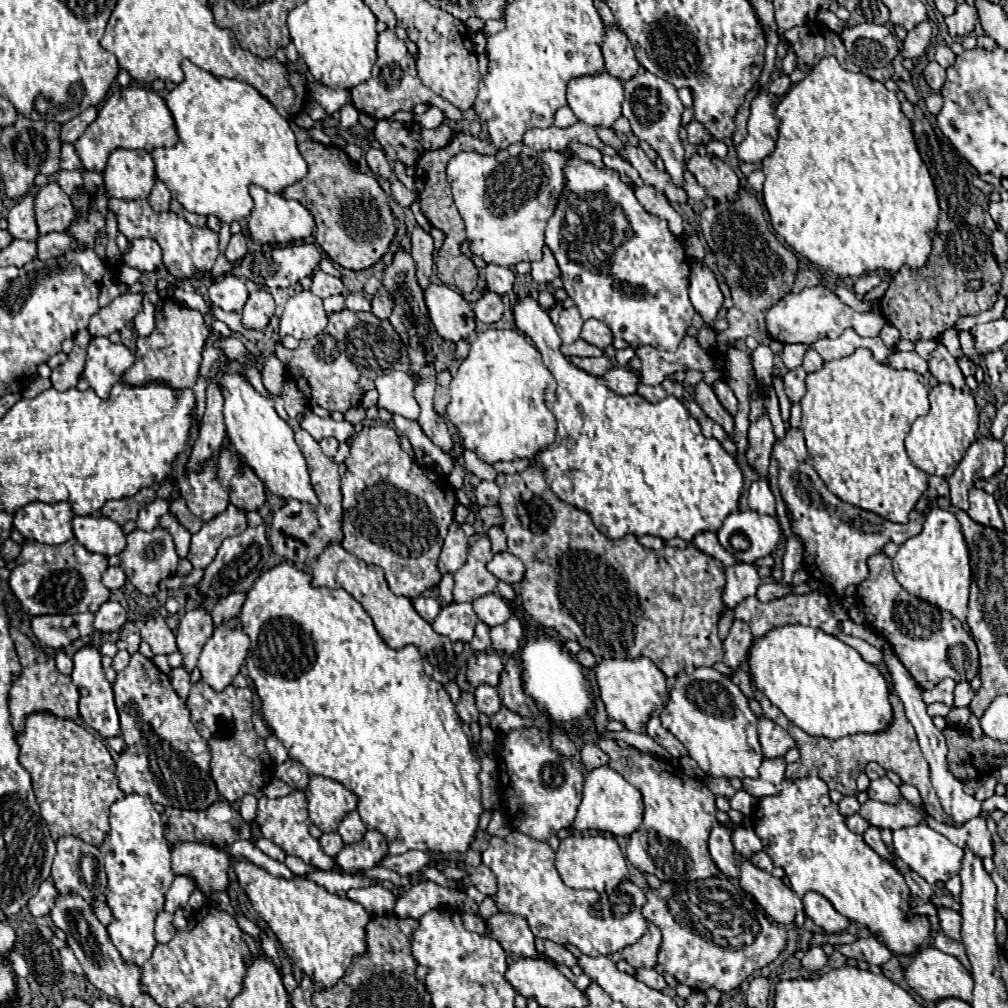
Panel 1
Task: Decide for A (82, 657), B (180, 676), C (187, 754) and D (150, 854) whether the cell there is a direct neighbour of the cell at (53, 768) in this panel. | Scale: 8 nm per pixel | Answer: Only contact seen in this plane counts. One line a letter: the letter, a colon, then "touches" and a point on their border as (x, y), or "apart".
A: touches (94, 732)
B: apart
C: touches (117, 777)
D: touches (108, 819)

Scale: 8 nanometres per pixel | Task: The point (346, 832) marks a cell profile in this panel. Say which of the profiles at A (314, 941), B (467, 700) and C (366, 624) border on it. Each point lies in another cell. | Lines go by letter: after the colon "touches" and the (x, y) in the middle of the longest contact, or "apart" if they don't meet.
A: apart
B: apart
C: touches (361, 820)

